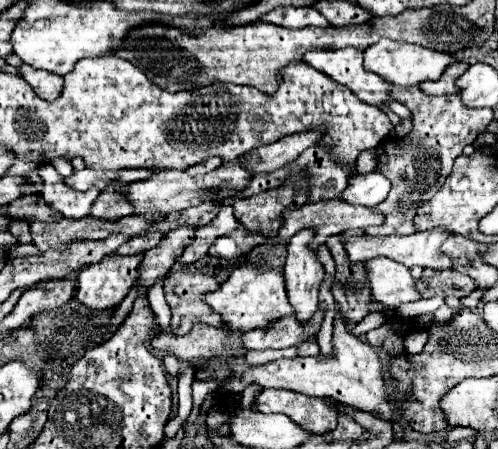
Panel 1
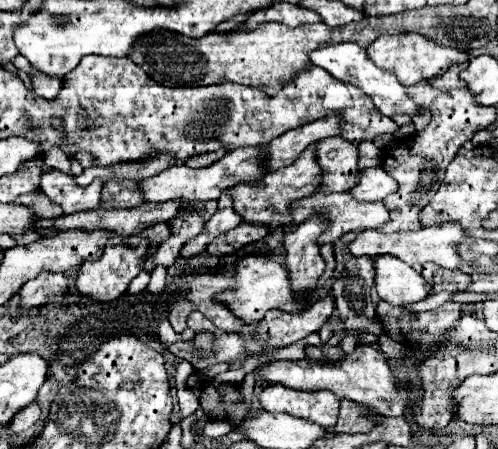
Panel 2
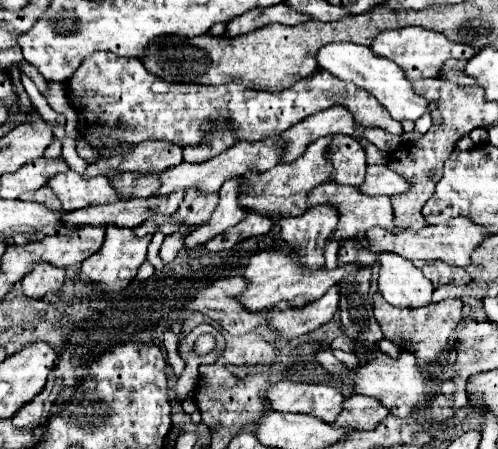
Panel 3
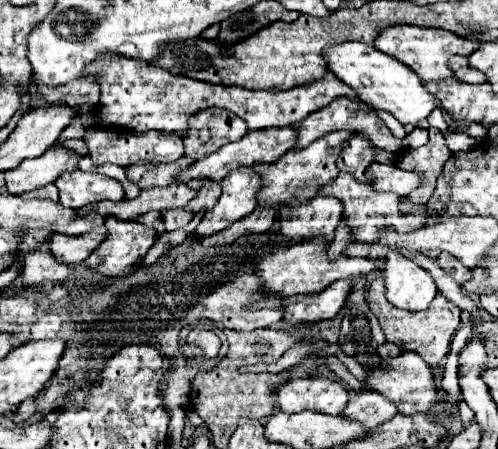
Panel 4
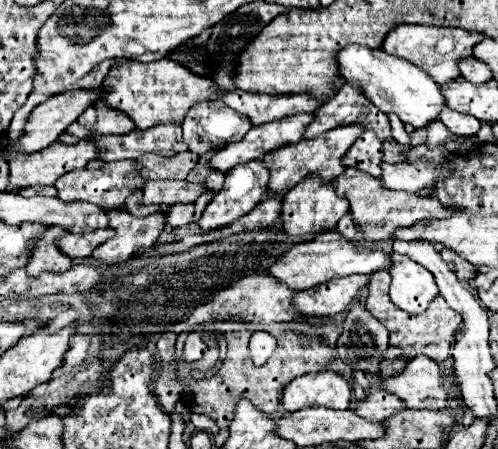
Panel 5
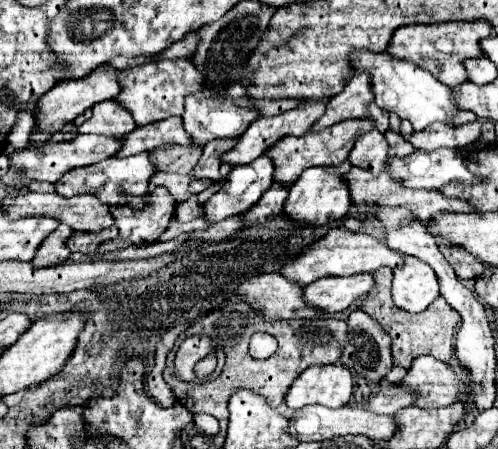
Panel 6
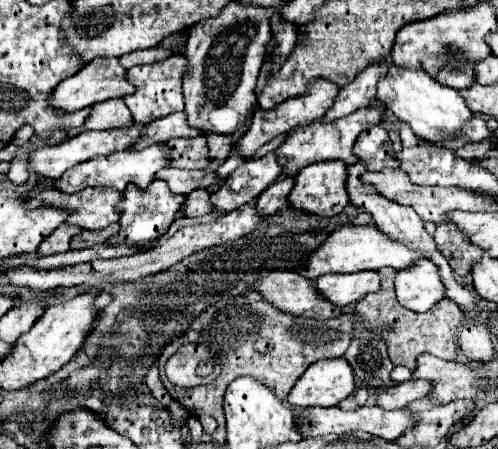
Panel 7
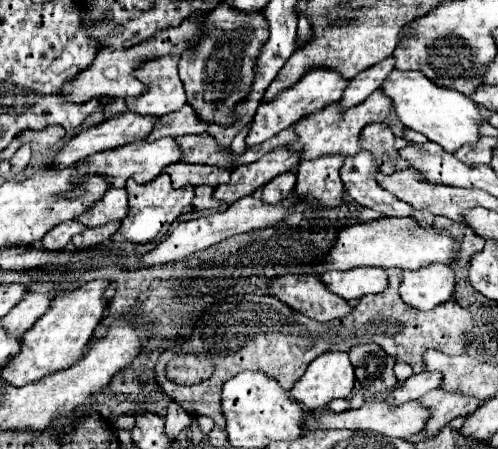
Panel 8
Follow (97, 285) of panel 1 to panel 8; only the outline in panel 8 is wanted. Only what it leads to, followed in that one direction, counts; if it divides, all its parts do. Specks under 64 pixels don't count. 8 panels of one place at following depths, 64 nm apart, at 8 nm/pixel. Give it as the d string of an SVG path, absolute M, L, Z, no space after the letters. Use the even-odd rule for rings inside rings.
M160 174L150 184L136 184L134 180L128 180L126 192L128 192L128 214L120 224L120 230L112 236L114 242L152 242L156 238L166 236L170 224L190 206L194 198L194 188L174 190L168 176L164 174Z

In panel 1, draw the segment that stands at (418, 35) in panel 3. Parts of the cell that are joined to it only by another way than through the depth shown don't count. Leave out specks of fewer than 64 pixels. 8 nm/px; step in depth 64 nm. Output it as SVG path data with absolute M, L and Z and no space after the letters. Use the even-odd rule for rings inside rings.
M380 40L374 46L364 50L364 70L378 74L382 80L410 88L416 86L424 80L436 80L448 68L454 60L452 54L448 52L432 52L430 48L420 48L418 44L404 44L404 42L394 42L394 40Z

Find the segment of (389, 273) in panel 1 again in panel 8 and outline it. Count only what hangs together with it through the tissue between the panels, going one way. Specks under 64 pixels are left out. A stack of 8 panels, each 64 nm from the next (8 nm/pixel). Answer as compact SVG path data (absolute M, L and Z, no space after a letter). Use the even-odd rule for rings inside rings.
M428 264L420 270L404 270L400 282L400 298L416 310L432 310L452 298L456 278L446 264Z

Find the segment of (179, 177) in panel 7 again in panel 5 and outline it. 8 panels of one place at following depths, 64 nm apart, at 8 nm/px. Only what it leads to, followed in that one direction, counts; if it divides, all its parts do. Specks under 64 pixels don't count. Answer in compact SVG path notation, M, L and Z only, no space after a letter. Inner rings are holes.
M148 180L142 192L144 192L142 204L172 206L172 204L194 202L204 192L204 188L188 180Z

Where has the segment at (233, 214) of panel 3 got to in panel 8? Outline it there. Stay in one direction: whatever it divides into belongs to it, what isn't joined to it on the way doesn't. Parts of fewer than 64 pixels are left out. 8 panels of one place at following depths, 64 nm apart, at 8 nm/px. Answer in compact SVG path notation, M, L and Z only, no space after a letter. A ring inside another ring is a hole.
M276 148L252 164L236 166L232 170L230 182L216 188L212 196L214 200L220 202L236 202L240 198L252 196L258 188L268 184L280 172L294 170L298 162L300 162L300 154L290 152L288 148Z

